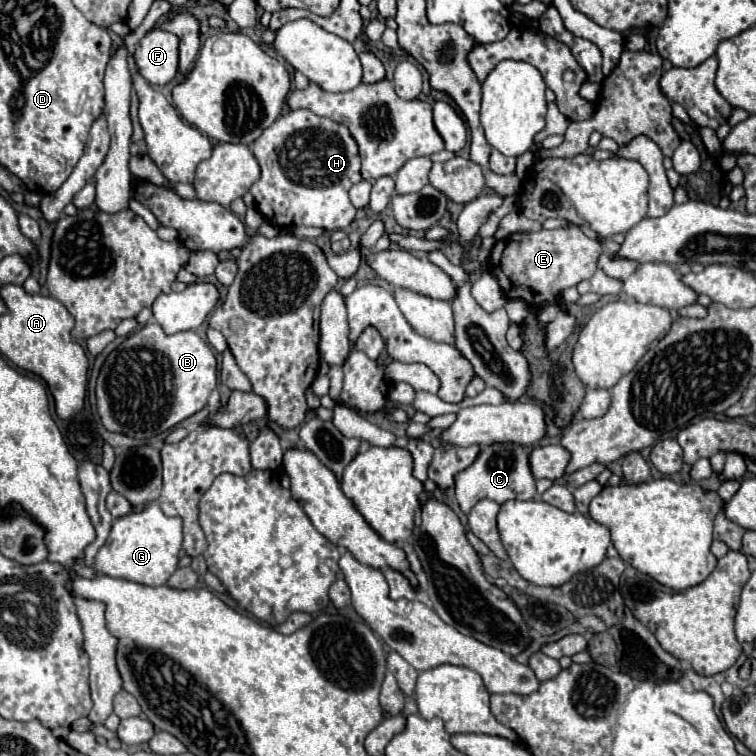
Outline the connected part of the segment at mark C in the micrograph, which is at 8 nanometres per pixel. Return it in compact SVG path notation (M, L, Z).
M490 444L480 446L478 458L462 472L456 474L456 500L460 510L468 514L472 506L484 498L504 504L506 500L532 500L536 496L534 476L530 470L530 450L522 444Z

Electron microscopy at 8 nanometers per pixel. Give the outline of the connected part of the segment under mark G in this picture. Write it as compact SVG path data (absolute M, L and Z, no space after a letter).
M156 502L146 504L140 512L116 518L106 544L98 550L94 568L112 578L124 578L146 586L162 586L178 568L178 552L182 548L182 520L166 516Z

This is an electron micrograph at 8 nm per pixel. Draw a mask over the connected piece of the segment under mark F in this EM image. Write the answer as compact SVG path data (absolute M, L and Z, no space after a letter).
M150 30L134 48L134 62L146 82L168 84L178 72L178 38L164 30Z

